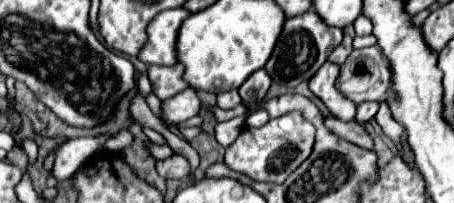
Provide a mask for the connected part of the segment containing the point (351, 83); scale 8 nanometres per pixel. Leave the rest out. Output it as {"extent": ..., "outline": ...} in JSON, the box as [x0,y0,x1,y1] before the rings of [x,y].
{"extent":[337,46,391,104],"outline":[[[377,46],[353,50],[341,66],[337,88],[355,104],[381,100],[391,84],[391,72],[385,56]]]}

